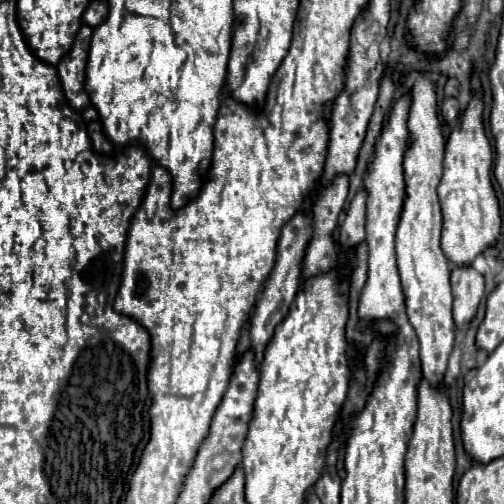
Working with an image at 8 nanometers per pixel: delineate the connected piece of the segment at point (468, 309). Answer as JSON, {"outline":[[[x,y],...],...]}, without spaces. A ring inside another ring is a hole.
{"outline":[[[457,267],[451,271],[453,289],[453,319],[457,329],[471,323],[483,297],[483,275],[473,267]]]}

